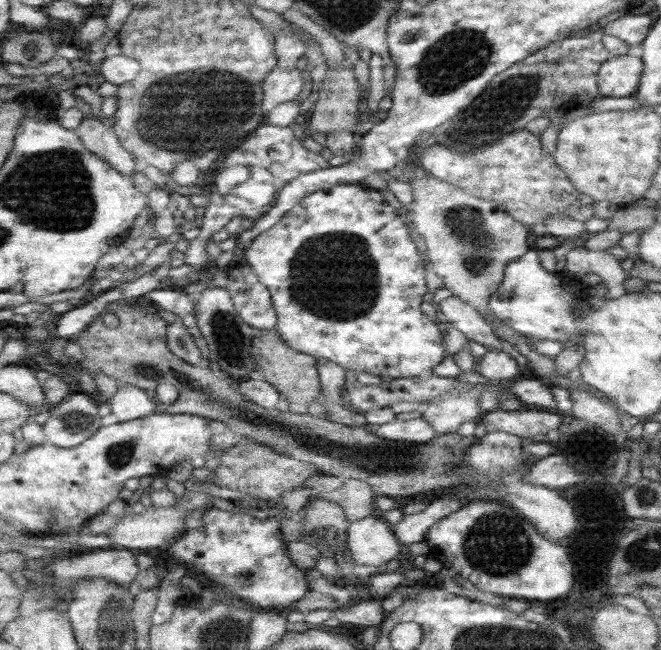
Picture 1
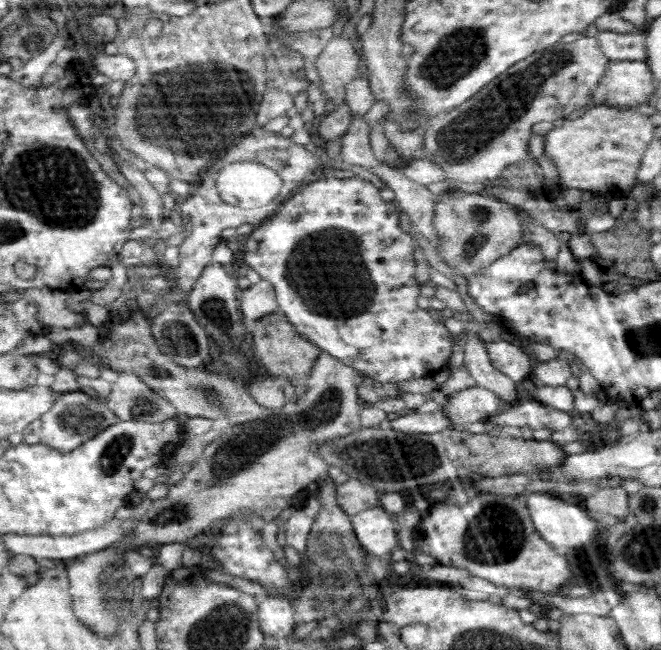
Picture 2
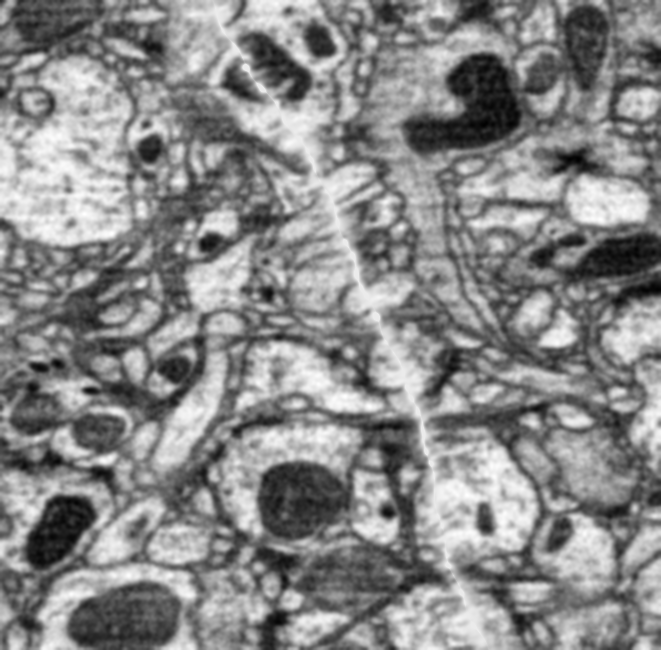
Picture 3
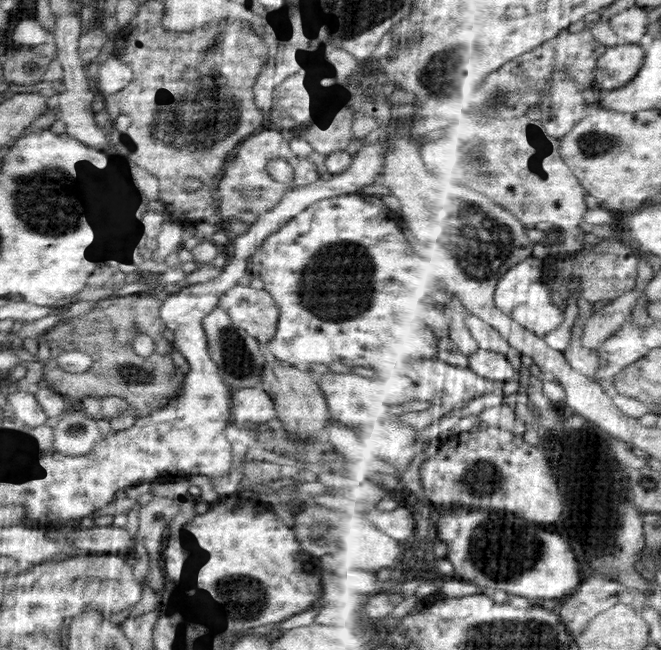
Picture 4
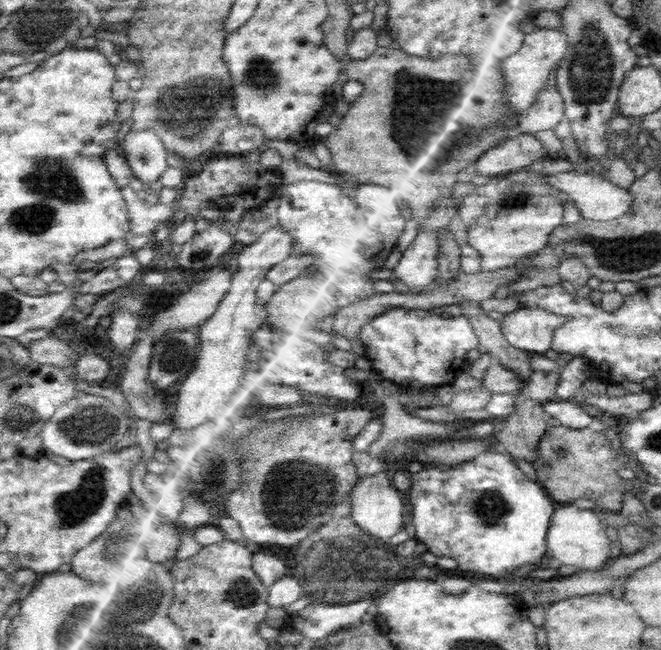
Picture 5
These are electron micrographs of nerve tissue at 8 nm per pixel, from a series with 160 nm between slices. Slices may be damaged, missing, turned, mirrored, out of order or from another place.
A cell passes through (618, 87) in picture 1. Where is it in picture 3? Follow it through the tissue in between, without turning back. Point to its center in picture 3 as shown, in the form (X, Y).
(640, 102)

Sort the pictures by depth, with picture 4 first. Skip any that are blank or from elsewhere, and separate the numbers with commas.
4, 1, 2, 5, 3

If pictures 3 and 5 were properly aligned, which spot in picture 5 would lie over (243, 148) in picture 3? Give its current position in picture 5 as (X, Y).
(238, 148)

